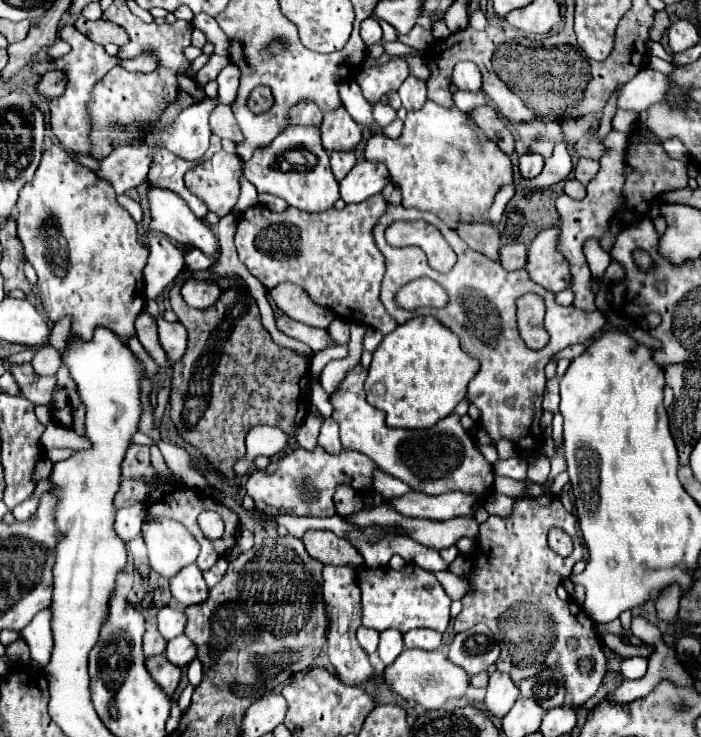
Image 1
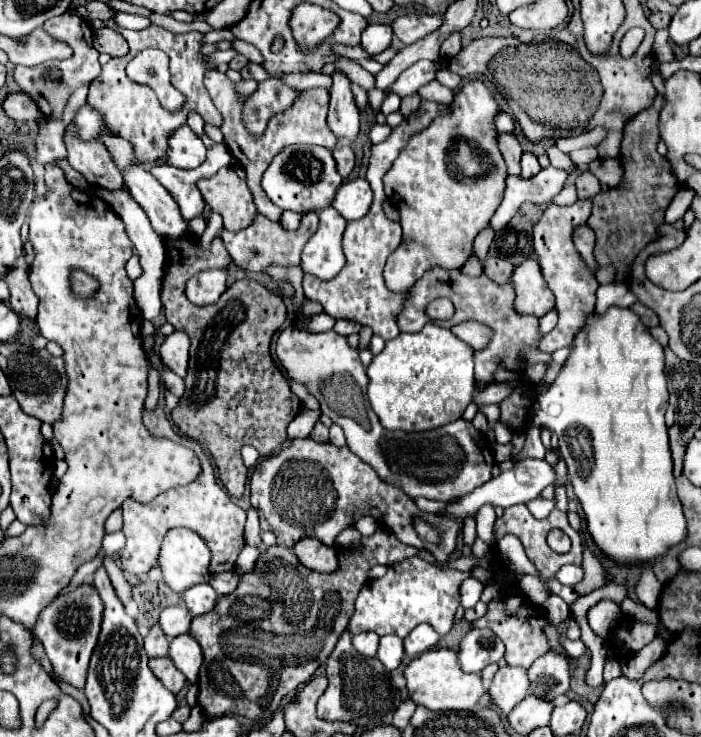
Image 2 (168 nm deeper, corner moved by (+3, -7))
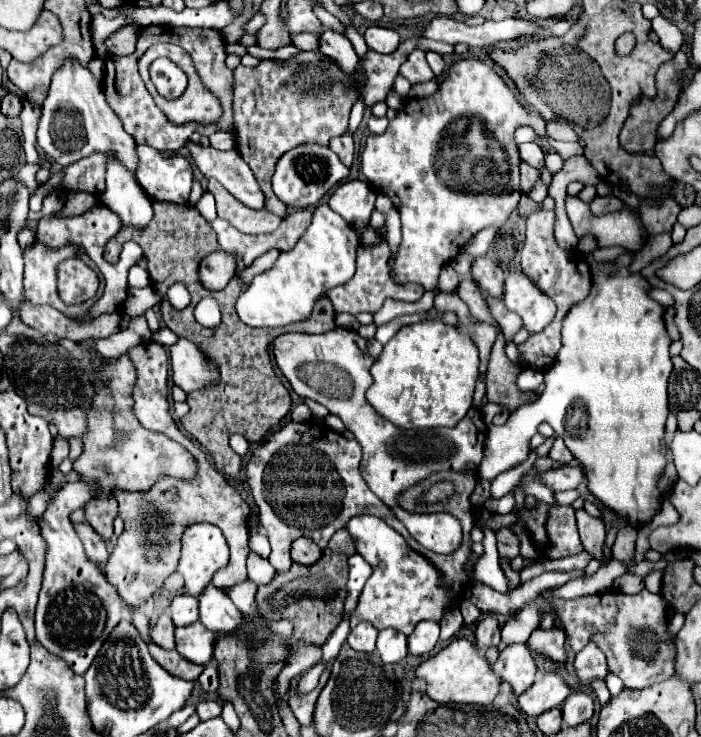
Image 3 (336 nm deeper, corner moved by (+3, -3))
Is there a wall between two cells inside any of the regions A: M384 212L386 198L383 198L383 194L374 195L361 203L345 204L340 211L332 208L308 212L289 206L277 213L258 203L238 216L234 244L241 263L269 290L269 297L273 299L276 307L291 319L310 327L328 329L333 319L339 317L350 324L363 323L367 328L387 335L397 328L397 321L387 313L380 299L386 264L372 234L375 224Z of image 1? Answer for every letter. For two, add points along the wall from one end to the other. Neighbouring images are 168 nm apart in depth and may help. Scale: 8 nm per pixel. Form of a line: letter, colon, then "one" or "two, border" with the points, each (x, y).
A: two, border (268, 289), (279, 282), (294, 282), (316, 304), (326, 306), (336, 316)

